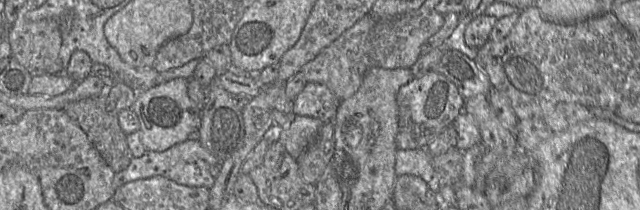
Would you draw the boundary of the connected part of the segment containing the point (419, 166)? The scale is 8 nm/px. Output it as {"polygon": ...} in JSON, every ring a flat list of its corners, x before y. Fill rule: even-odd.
{"polygon":[[426,147,415,149,399,149,396,151,395,173,401,175,415,175,421,177,429,189,438,194,441,177,432,166,432,157]]}

